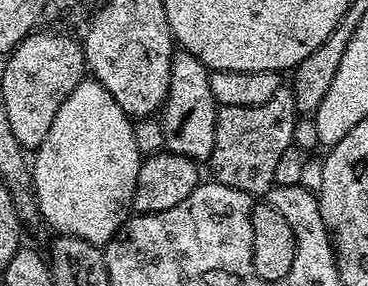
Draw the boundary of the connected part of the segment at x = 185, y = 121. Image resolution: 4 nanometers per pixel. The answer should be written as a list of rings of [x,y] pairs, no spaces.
[[[175,53],[168,84],[168,96],[160,111],[160,123],[166,134],[165,149],[172,154],[190,158],[196,164],[205,163],[212,156],[216,144],[216,116],[218,101],[212,96],[211,71],[196,56]]]

